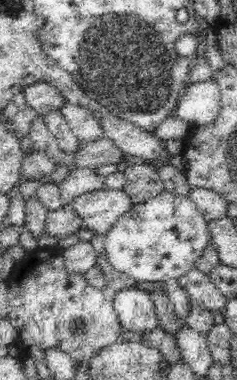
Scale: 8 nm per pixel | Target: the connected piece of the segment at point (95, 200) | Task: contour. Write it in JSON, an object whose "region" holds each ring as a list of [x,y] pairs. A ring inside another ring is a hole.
{"region":[[[110,189],[93,190],[77,196],[69,204],[82,219],[81,226],[92,230],[96,235],[105,235],[119,216],[133,207],[128,193],[123,190]]]}

